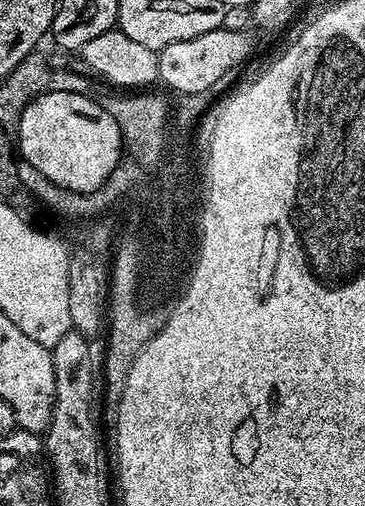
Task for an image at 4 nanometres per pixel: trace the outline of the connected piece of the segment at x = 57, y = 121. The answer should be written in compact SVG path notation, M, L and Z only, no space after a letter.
M40 95L20 112L18 151L23 162L71 191L96 187L96 183L105 183L117 174L123 147L119 125L95 98Z

